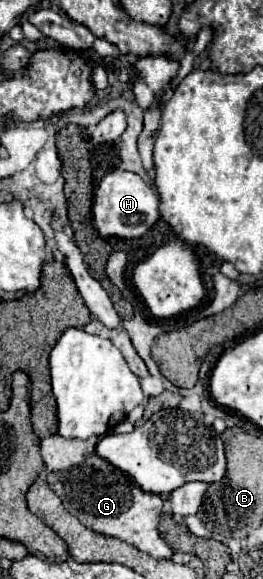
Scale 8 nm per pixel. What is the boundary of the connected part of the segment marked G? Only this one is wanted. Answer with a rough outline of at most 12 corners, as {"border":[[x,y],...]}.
{"border":[[40,442],[48,486],[86,528],[152,558],[162,498],[96,454]]}

